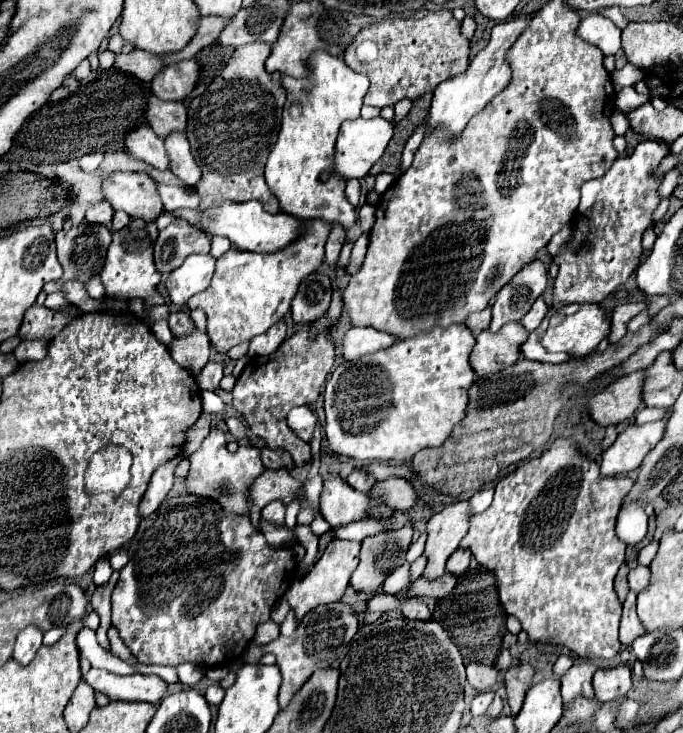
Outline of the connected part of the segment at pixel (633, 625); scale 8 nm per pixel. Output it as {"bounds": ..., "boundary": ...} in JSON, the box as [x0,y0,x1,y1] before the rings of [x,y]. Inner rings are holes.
{"bounds":[620,593,646,647],"boundary":[[[628,593],[626,601],[624,601],[622,621],[620,621],[620,643],[628,647],[636,637],[640,637],[644,633],[646,631],[644,631],[640,619],[636,617],[636,595]]]}

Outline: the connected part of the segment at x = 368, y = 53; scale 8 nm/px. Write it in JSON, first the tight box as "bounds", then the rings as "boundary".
{"bounds":[344,9,470,107],"boundary":[[[450,9],[428,13],[422,19],[386,19],[364,25],[358,31],[358,35],[354,35],[350,47],[344,51],[346,65],[370,79],[370,89],[364,97],[364,105],[372,107],[386,107],[406,97],[418,99],[424,93],[432,93],[442,81],[464,73],[468,67],[468,57],[470,57],[470,43],[460,35],[460,21],[454,19]]]}

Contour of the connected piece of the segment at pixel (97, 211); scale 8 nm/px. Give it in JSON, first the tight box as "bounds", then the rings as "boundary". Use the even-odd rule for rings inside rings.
{"bounds":[86,201,114,225],"boundary":[[[100,201],[100,203],[96,203],[94,207],[90,207],[86,211],[86,221],[88,223],[104,223],[106,225],[106,223],[110,223],[112,215],[114,215],[114,209],[110,207],[110,203]]]}

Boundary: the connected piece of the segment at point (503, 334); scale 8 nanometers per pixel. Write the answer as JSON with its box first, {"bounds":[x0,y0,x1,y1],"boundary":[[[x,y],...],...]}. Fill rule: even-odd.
{"bounds":[470,323,528,375],"boundary":[[[506,323],[500,331],[484,329],[476,335],[476,345],[470,355],[470,365],[478,375],[498,373],[514,365],[520,357],[518,347],[528,331],[520,323]]]}

